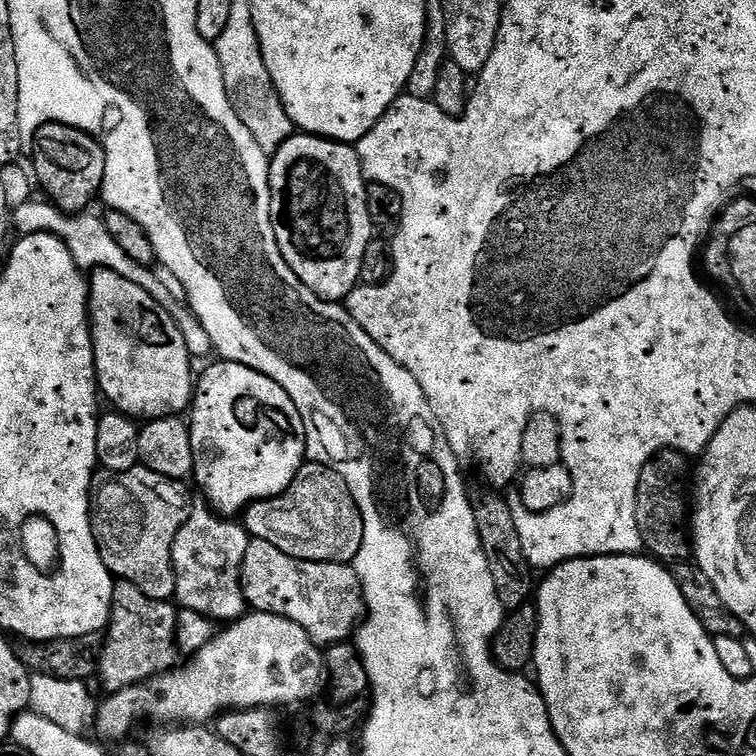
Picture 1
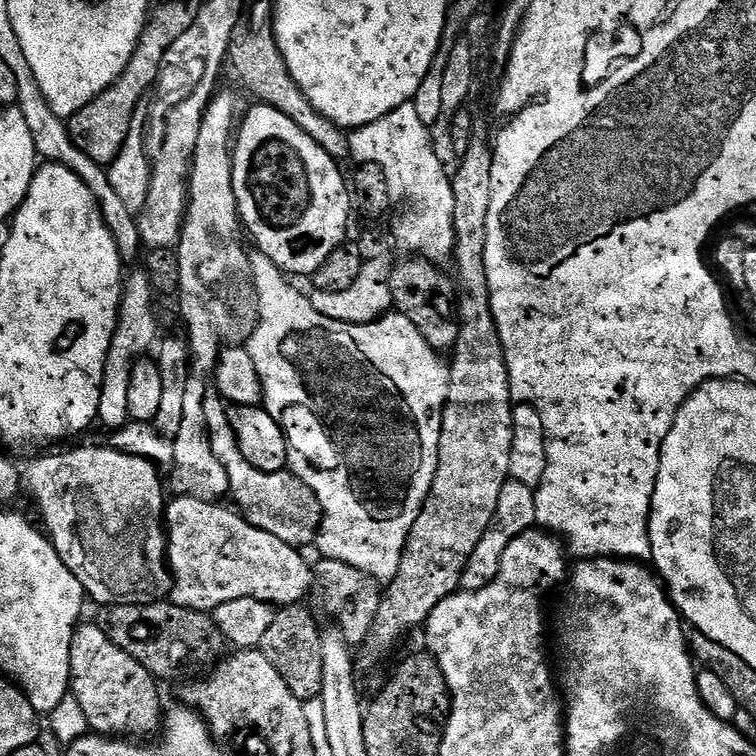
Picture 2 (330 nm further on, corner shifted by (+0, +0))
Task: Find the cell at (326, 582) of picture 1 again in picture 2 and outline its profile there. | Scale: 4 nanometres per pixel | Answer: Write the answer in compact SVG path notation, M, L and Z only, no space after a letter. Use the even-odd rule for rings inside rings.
M189 496L167 501L171 603L206 613L222 602L234 602L234 598L258 598L273 606L301 603L312 590L313 565L304 561L305 553L291 548L282 538L274 538L274 534L266 534L266 530L258 530L239 511L224 506Z

